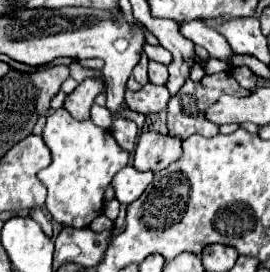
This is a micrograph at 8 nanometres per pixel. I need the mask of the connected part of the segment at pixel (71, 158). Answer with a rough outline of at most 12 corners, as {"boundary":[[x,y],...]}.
{"boundary":[[65,108],[47,116],[47,210],[87,228],[127,166],[113,134]]}

